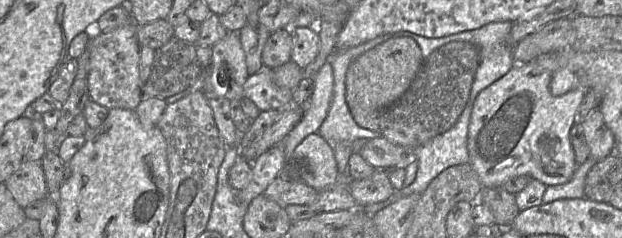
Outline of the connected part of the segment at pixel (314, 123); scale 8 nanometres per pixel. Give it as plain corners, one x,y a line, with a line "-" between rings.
331,56
312,77
315,78
314,91
307,101
304,115
294,129
280,142
284,144
285,164
294,149
308,135
316,133
327,117
334,88

